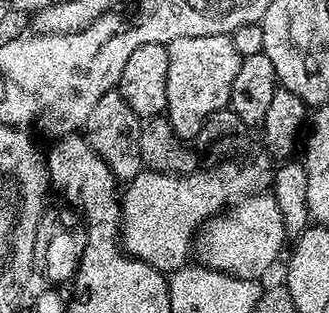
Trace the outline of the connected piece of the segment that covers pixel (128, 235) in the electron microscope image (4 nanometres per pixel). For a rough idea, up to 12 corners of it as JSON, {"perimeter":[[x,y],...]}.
{"perimeter":[[267,159],[191,175],[139,171],[121,195],[124,252],[181,269],[199,228],[266,192]]}

